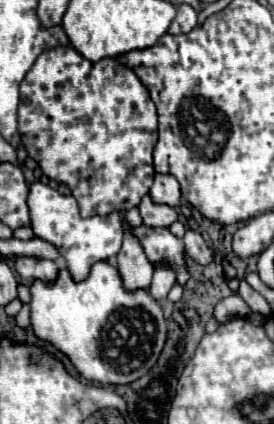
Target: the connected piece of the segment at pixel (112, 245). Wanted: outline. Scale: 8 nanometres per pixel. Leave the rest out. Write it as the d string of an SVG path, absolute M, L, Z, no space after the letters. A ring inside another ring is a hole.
M35 182L31 184L29 192L29 212L31 212L31 228L37 238L47 240L49 244L55 244L59 248L59 254L67 262L67 270L71 272L73 280L85 280L87 272L91 270L91 264L103 260L111 260L113 256L119 254L119 248L123 244L123 222L125 214L123 212L111 212L107 218L95 214L89 218L81 218L79 214L79 204L73 196L63 196L57 190Z

